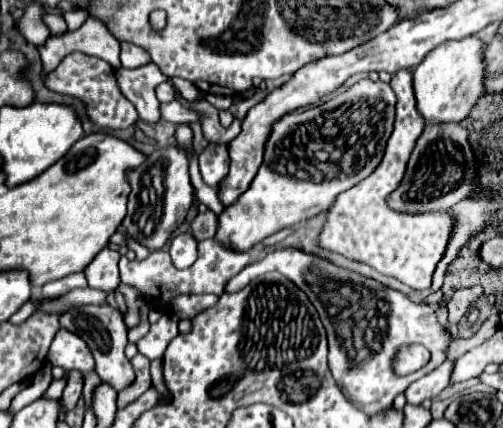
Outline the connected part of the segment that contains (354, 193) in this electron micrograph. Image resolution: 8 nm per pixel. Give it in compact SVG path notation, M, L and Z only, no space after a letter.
M399 70L391 80L391 88L397 96L397 106L395 106L397 114L395 114L395 128L387 142L383 160L375 168L375 172L367 176L367 180L359 182L357 186L345 190L335 198L327 214L327 220L321 228L319 246L323 250L337 252L349 260L363 262L375 268L377 272L393 276L415 290L425 290L431 286L431 274L435 270L435 264L445 252L447 236L451 230L451 214L439 212L437 216L431 212L431 214L411 216L405 212L395 212L385 204L387 194L399 186L409 154L425 128L423 118L419 118L419 112L415 112L415 96L411 92L411 72Z

